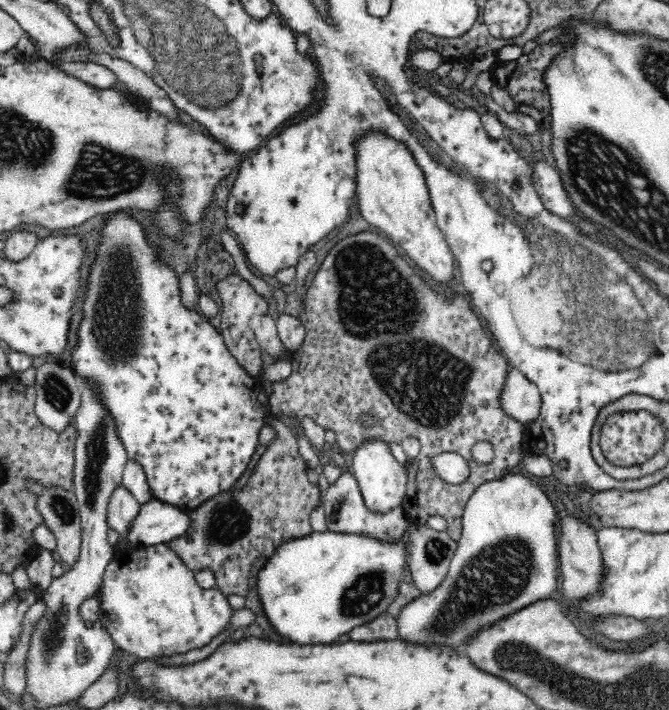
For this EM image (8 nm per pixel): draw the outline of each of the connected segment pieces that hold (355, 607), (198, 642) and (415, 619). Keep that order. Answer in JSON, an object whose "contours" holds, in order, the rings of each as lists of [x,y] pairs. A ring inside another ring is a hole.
{"contours":[[[[312,532],[276,546],[276,550],[268,557],[264,568],[256,576],[256,594],[270,626],[280,638],[290,642],[290,645],[332,644],[336,643],[342,634],[352,632],[357,626],[370,622],[386,611],[388,604],[400,591],[398,584],[401,584],[406,563],[404,539],[382,545],[376,540],[348,534]]],[[[169,544],[137,545],[122,550],[109,563],[100,588],[102,616],[106,618],[104,624],[108,624],[108,633],[116,646],[144,660],[186,654],[208,646],[228,626],[233,612],[218,588],[202,588],[195,576],[196,572],[186,566],[183,558]]],[[[520,474],[480,484],[464,506],[460,539],[447,575],[434,592],[419,594],[401,610],[399,636],[461,648],[482,626],[540,599],[557,597],[560,518],[546,493]]]]}

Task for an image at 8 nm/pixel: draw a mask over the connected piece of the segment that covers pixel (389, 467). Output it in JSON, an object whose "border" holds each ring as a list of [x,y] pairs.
{"border":[[[378,440],[364,444],[352,457],[348,458],[348,465],[352,468],[352,475],[358,483],[358,488],[369,514],[377,517],[392,514],[398,510],[405,500],[407,488],[407,475],[410,469],[406,469],[388,451],[386,443]]]}

